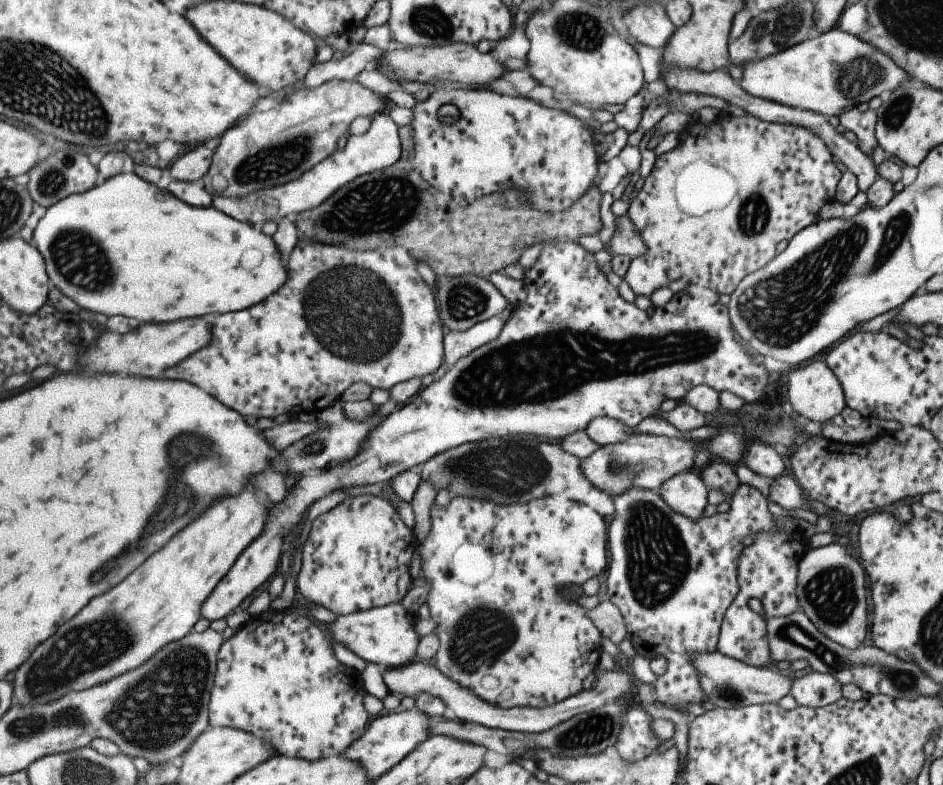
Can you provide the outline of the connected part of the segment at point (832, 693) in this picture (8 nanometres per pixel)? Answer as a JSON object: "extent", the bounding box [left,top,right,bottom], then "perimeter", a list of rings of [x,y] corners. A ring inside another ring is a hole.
{"extent":[789,671,841,708],"perimeter":[[[813,671],[794,678],[789,688],[789,695],[798,706],[818,708],[840,700],[841,686],[832,675]]]}

